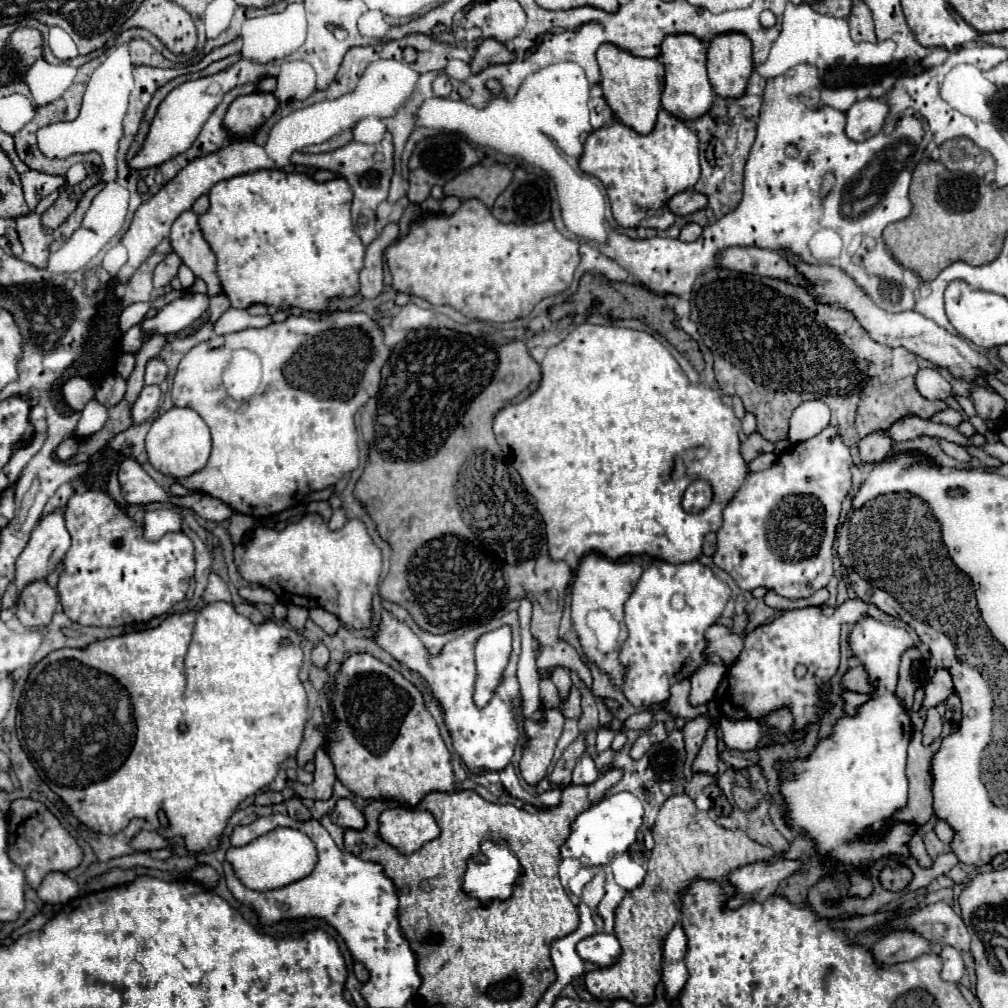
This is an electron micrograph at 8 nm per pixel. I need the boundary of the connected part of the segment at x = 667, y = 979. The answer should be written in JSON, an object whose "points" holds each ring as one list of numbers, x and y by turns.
{"points":[[676,924,666,936,662,952,662,982,666,988,666,1000,674,1000,688,982,684,954,686,954,686,936,680,924]]}

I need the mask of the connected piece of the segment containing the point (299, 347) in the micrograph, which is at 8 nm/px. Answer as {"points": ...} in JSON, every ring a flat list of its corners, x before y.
{"points":[[332,312,324,320,308,320,304,316,288,316,284,322,272,322,266,328,246,328,240,332,214,336,206,342,200,342,194,346,178,364,178,372,174,376,172,386,172,402,174,406,188,406,194,412,202,416,202,420,208,424,212,434,212,454,208,458,208,464,186,478,176,478,178,484,192,492,204,492,208,496,214,496,228,504,234,512,246,514,252,518,270,518,294,504,298,504,306,494,324,490,328,486,334,486,344,474,352,472,358,466,358,434,354,416,360,406,368,402,376,394,376,388,380,384,380,368,384,366,386,358,390,356,390,348,384,346,384,332,380,326,364,312]]}

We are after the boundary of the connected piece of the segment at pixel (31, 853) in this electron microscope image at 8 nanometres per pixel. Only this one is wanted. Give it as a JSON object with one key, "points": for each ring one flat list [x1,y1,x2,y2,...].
{"points":[[16,800,12,802,8,814,8,844,16,844,16,864,30,864,30,886,38,888,42,878,48,872,68,872,76,868,82,860,82,850,76,840,60,826,60,822,50,814,44,804,34,800]]}

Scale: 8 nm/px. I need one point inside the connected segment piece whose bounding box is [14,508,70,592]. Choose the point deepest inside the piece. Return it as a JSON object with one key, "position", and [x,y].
{"position":[49,541]}

